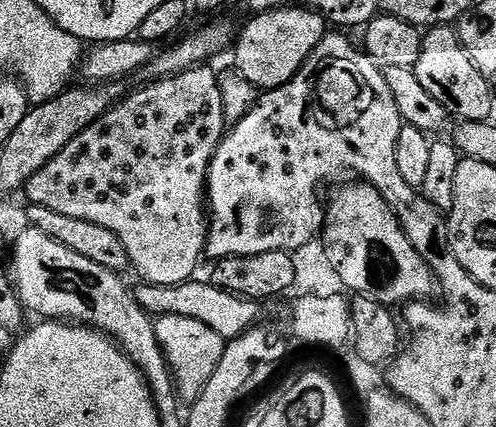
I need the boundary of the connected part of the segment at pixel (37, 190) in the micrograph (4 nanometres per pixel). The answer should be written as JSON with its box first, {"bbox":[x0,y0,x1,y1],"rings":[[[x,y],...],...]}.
{"bbox":[26,66,226,286],"rings":[[[201,66],[198,68],[188,68],[177,76],[165,76],[159,80],[145,83],[144,88],[137,92],[129,91],[119,104],[115,104],[104,116],[99,116],[96,121],[74,142],[70,142],[62,151],[57,154],[38,174],[34,174],[28,179],[26,193],[28,200],[37,204],[40,208],[54,210],[54,214],[66,214],[70,218],[78,218],[84,222],[94,222],[94,226],[106,226],[106,230],[114,230],[118,234],[118,242],[126,246],[128,263],[141,277],[145,284],[154,286],[178,286],[193,279],[197,275],[196,267],[200,264],[200,256],[205,255],[208,242],[208,216],[206,215],[206,185],[208,183],[208,171],[212,156],[216,153],[216,148],[220,145],[226,131],[226,121],[222,110],[222,90],[220,89],[220,76],[211,72],[211,67]]]}

